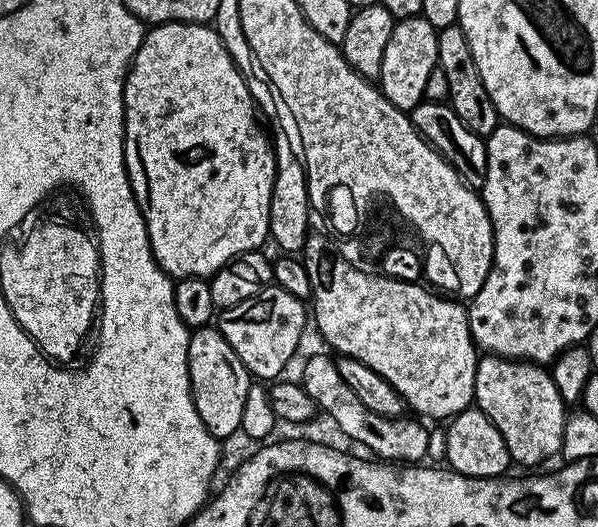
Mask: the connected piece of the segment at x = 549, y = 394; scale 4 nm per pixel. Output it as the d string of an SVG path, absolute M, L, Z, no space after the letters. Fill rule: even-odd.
M482 355L475 370L476 407L503 434L509 459L514 465L535 466L562 451L567 404L542 365L528 360L508 360L505 356Z

